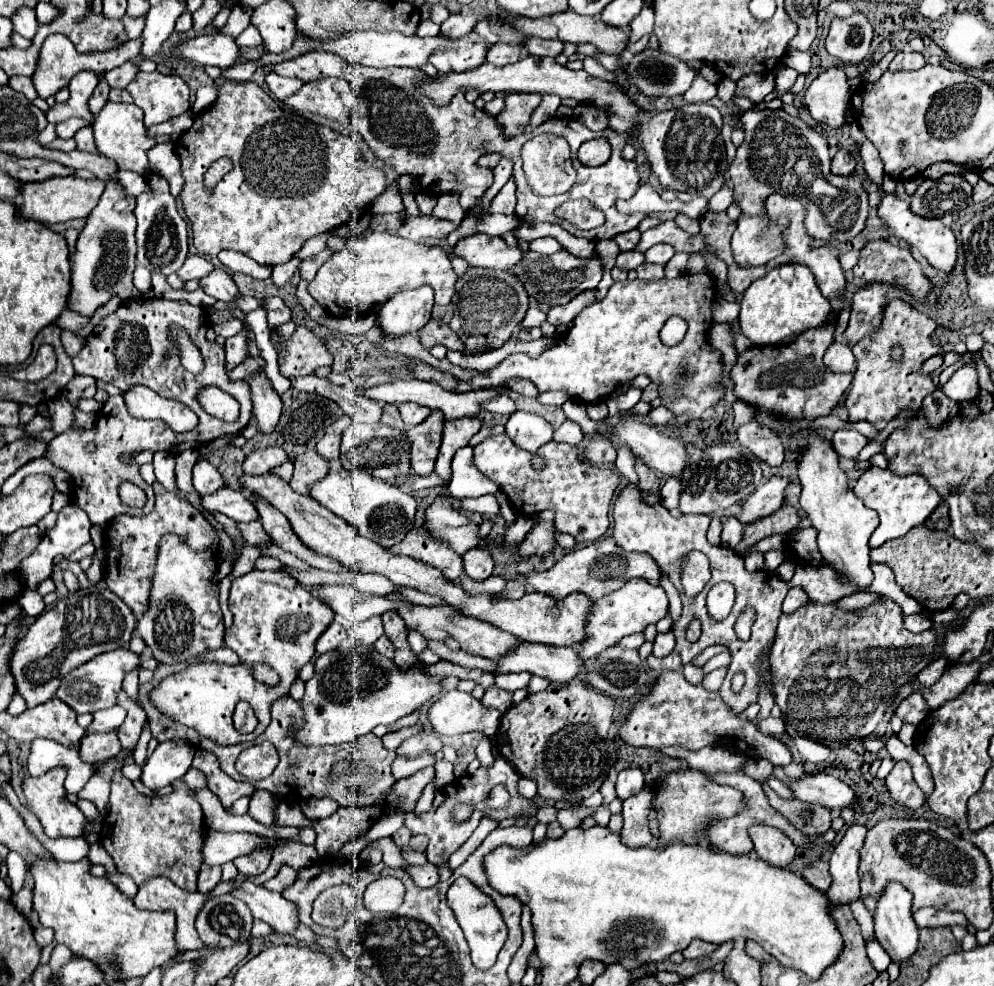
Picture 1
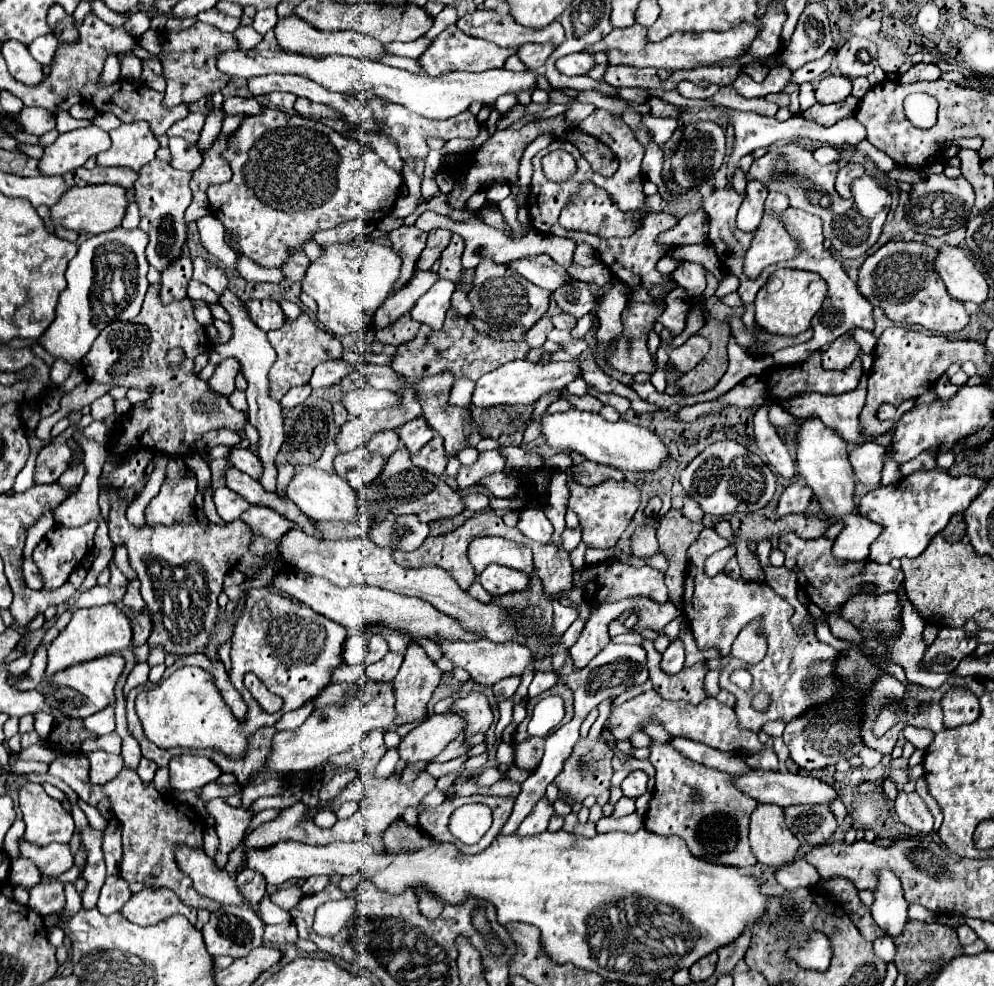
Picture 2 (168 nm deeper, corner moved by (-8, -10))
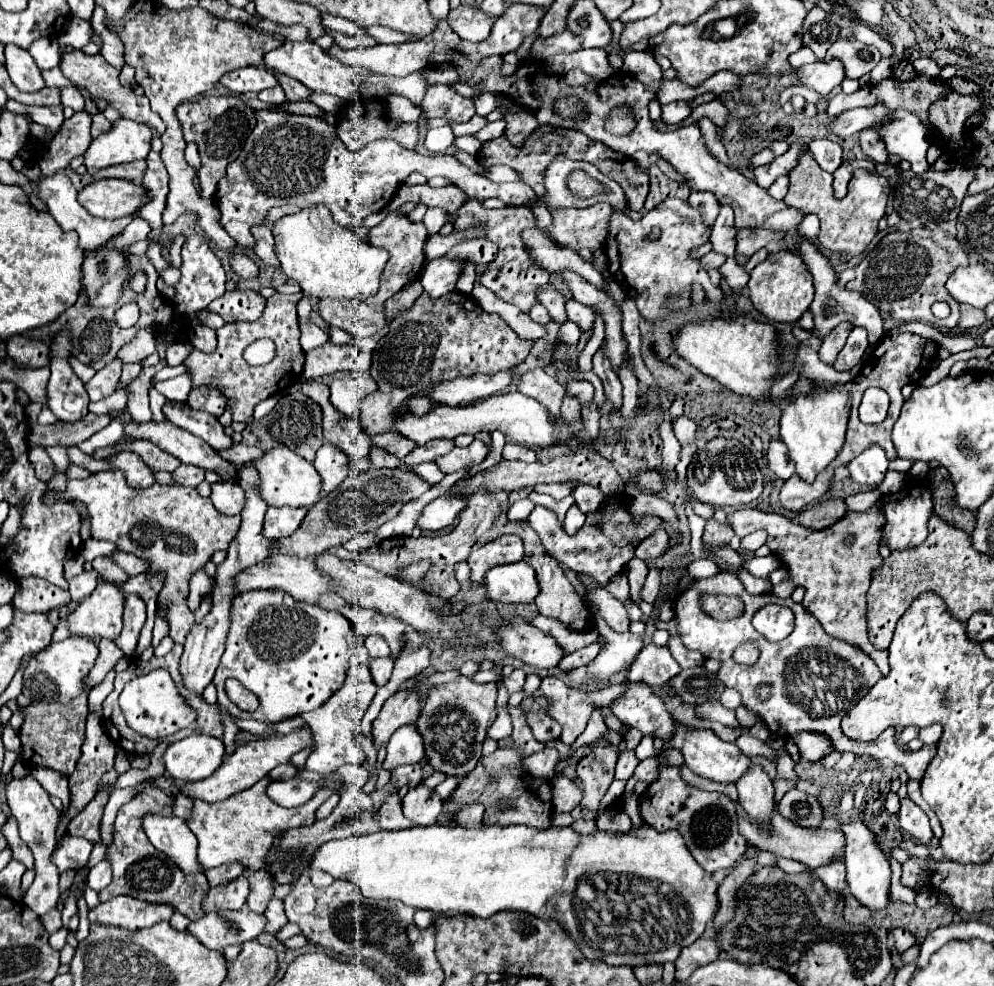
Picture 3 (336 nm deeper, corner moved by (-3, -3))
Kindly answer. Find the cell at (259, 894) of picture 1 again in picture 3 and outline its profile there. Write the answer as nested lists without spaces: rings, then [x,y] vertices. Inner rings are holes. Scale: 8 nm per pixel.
[[[147,813],[143,815],[143,831],[153,847],[171,857],[183,873],[193,875],[195,871],[201,871],[201,865],[195,857],[197,839],[187,827],[185,819],[175,815]]]

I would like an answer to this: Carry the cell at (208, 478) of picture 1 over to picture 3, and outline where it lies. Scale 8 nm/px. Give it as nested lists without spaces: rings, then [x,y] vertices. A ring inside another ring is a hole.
[[[237,483],[211,485],[211,501],[223,515],[241,515],[245,507],[245,491]]]

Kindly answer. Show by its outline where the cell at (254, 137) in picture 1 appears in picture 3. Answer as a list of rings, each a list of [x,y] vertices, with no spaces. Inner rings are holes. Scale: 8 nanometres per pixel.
[[[259,111],[259,123],[255,131],[247,137],[247,143],[241,151],[241,157],[227,165],[227,175],[219,181],[217,193],[215,193],[215,203],[221,211],[221,223],[223,229],[235,239],[239,247],[251,249],[255,245],[255,239],[251,239],[251,225],[261,225],[267,211],[273,205],[299,205],[299,207],[311,207],[315,203],[325,203],[329,211],[333,213],[335,223],[343,227],[361,227],[365,217],[371,213],[381,211],[391,199],[395,189],[411,175],[411,173],[423,173],[427,179],[435,175],[449,177],[459,189],[477,201],[483,201],[487,197],[495,197],[503,201],[505,205],[533,205],[537,195],[527,187],[523,181],[515,183],[493,183],[487,177],[475,175],[469,167],[461,165],[453,155],[419,155],[417,151],[407,151],[401,147],[397,141],[375,141],[369,143],[365,149],[359,151],[347,151],[343,143],[339,143],[339,137],[335,135],[335,129],[331,123],[319,119],[319,117],[309,117],[309,115],[295,115],[289,111]]]

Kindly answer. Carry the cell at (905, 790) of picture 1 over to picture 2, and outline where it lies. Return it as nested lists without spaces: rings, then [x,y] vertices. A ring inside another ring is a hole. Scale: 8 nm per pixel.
[[[898,792],[896,796],[896,802],[894,802],[894,810],[900,818],[902,824],[906,824],[910,830],[914,832],[924,832],[928,834],[932,830],[932,814],[930,810],[926,808],[924,800],[916,794],[916,792]]]

